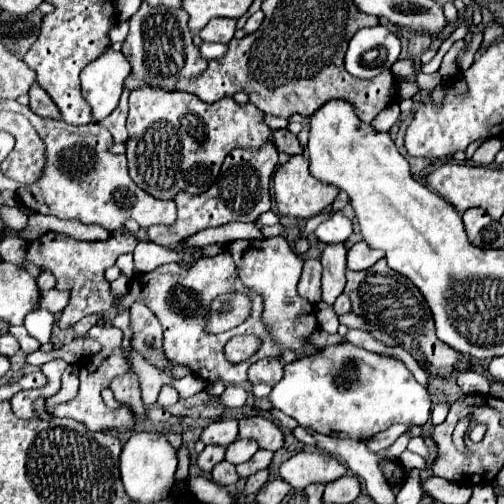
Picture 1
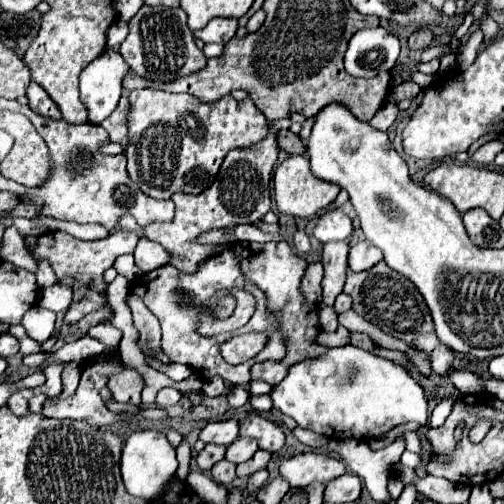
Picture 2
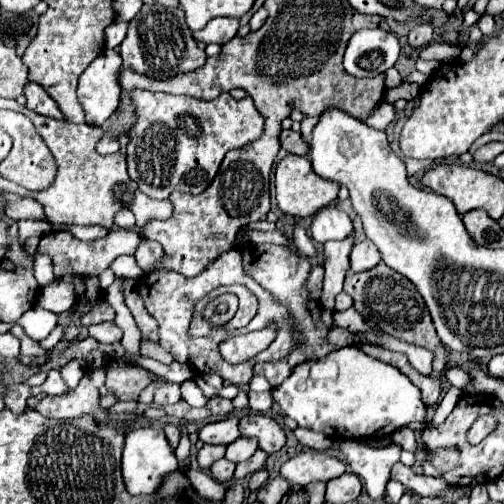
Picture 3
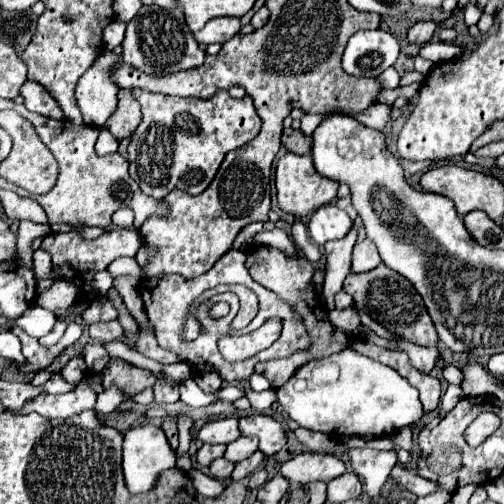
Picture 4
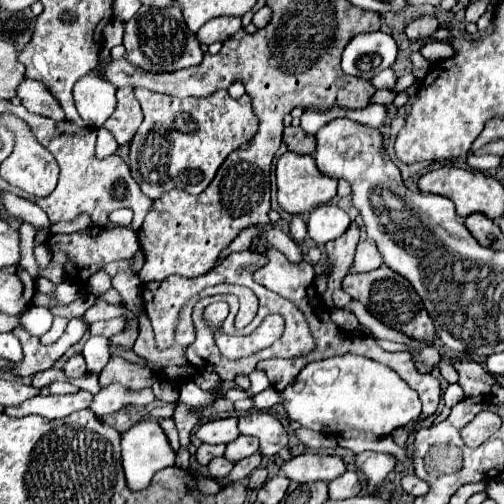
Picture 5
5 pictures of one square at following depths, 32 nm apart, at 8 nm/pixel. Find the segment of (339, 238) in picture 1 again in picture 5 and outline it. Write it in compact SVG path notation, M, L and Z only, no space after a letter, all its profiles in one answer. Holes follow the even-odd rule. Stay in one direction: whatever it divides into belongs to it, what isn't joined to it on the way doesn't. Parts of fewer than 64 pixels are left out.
M322 204L308 218L308 236L316 244L326 244L340 238L350 228L350 224L352 220L342 208L336 204Z

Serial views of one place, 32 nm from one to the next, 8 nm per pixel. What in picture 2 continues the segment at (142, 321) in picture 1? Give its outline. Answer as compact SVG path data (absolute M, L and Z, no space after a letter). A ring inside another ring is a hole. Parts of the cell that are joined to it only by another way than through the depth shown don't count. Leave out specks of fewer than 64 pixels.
M128 296L128 306L132 310L134 326L138 330L138 348L144 352L146 348L150 350L160 350L160 324L152 312L142 304L140 298L130 298Z

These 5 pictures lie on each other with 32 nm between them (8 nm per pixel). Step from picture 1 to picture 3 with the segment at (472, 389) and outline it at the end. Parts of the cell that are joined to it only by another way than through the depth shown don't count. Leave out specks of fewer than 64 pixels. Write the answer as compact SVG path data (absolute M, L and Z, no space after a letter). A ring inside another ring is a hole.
M448 368L446 378L452 386L458 386L462 392L466 390L466 386L472 384L472 376L466 370L460 370L460 368Z

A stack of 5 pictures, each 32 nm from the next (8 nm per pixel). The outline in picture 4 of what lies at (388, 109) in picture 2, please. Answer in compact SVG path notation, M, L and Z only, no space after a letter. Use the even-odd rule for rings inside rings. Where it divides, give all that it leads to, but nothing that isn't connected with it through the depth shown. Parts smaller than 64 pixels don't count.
M376 103L372 108L368 108L364 114L354 116L356 120L360 120L362 124L376 128L376 130L384 130L384 126L388 124L391 118L391 106L382 103Z

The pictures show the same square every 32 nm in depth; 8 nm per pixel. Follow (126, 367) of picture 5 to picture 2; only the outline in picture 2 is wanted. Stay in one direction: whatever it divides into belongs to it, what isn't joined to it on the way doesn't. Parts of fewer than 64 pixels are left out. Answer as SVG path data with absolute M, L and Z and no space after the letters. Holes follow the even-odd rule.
M126 368L120 374L114 374L112 380L108 382L108 388L112 390L114 400L118 402L128 402L134 404L138 408L138 412L142 412L140 408L140 392L142 392L142 378L136 370Z

